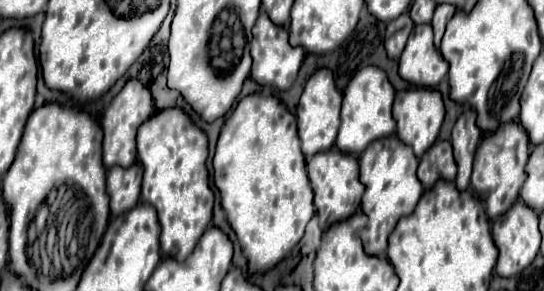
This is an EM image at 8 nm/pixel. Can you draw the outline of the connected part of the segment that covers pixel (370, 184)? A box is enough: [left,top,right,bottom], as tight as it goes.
[359,134,423,256]

